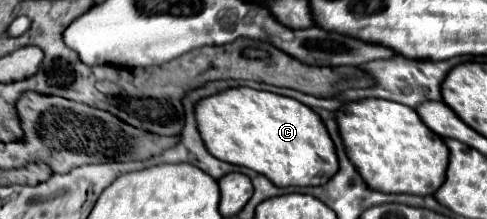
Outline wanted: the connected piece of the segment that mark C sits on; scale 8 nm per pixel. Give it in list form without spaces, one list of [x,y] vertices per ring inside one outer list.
[[[250,87],[226,89],[200,99],[194,105],[194,117],[212,157],[262,173],[278,187],[322,185],[338,169],[334,143],[320,117],[296,99]]]

